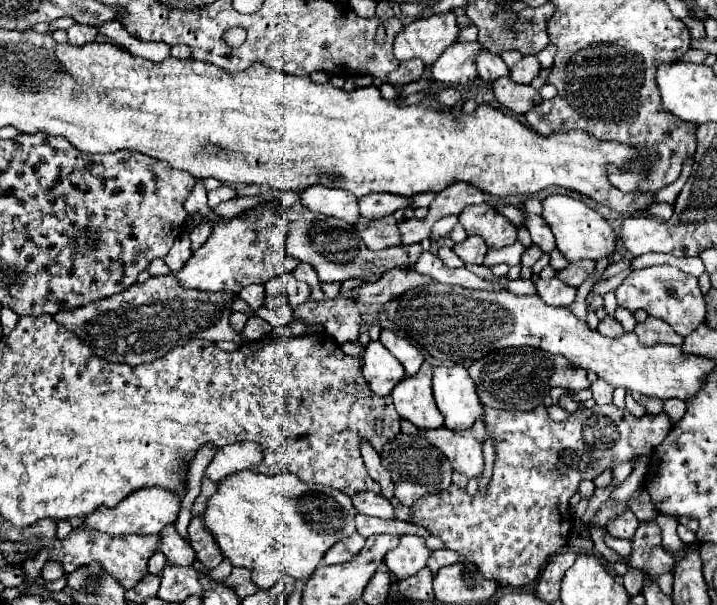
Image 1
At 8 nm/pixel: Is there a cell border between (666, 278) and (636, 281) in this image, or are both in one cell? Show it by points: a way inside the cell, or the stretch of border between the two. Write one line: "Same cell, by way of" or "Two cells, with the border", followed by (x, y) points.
Same cell, by way of (651, 273)

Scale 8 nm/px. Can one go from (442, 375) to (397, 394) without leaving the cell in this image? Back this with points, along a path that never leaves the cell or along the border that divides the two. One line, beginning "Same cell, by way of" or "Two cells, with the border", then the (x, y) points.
Two cells, with the border (433, 364), (432, 391), (437, 408), (445, 417), (444, 425)

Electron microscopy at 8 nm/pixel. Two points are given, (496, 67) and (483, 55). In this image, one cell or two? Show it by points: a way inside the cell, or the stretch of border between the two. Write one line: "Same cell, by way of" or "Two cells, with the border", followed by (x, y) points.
Same cell, by way of (489, 63)

